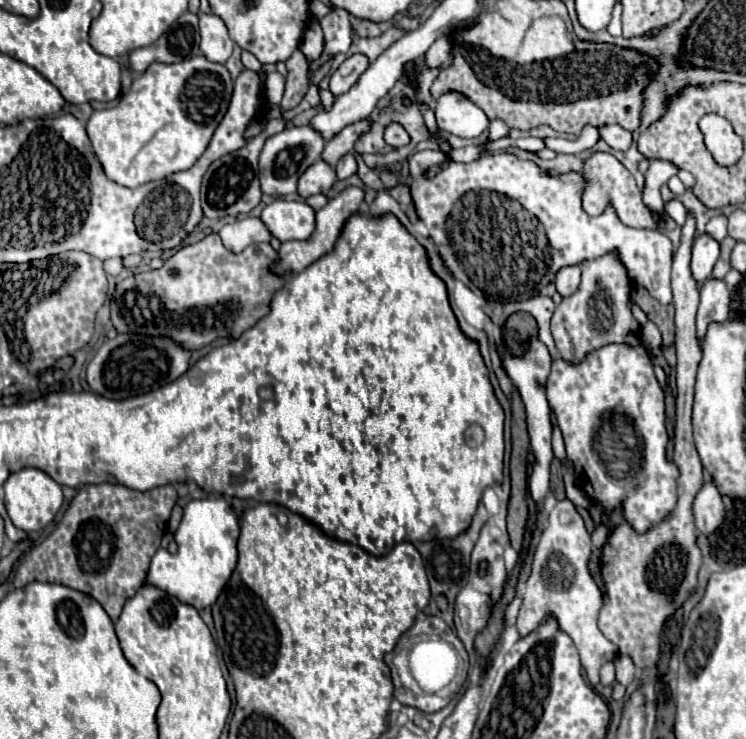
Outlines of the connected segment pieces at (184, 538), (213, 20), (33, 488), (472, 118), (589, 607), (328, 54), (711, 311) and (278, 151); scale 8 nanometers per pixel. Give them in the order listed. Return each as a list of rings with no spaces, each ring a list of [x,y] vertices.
[[[207,497],[187,503],[181,525],[175,531],[175,541],[179,547],[175,557],[157,557],[155,553],[149,563],[149,575],[145,575],[145,585],[153,585],[195,609],[213,605],[235,569],[237,537],[239,521],[227,499]]]
[[[199,13],[199,33],[201,33],[201,51],[209,61],[225,63],[231,57],[235,43],[231,41],[221,17],[213,13]]]
[[[25,467],[21,471],[11,473],[7,481],[3,483],[3,491],[5,491],[5,507],[7,507],[9,517],[13,519],[13,525],[21,527],[27,533],[47,527],[55,519],[63,503],[61,485],[55,479],[51,479],[45,471],[35,469],[35,467]]]
[[[461,93],[441,95],[435,105],[435,115],[439,129],[465,139],[475,139],[489,127],[487,115]]]
[[[559,501],[551,509],[547,517],[547,525],[539,537],[539,545],[533,559],[533,573],[525,583],[523,605],[517,617],[517,629],[521,637],[529,635],[543,619],[551,613],[559,621],[559,627],[573,639],[581,665],[587,673],[591,685],[599,683],[601,665],[613,661],[619,655],[619,647],[599,631],[597,617],[603,607],[603,593],[595,585],[589,573],[589,557],[591,557],[591,535],[583,527],[583,519],[577,513],[571,501]]]
[[[333,9],[329,15],[325,15],[321,19],[321,29],[325,35],[325,49],[321,59],[311,63],[311,69],[317,69],[337,53],[347,53],[351,45],[353,27],[349,21],[349,13],[345,9]]]
[[[707,279],[701,285],[701,301],[697,311],[697,335],[703,339],[711,321],[725,321],[729,317],[729,289],[723,279]]]
[[[289,127],[283,129],[281,133],[269,137],[265,141],[265,147],[259,155],[259,179],[261,179],[261,191],[265,195],[287,195],[295,193],[297,187],[297,177],[311,165],[311,149],[323,149],[325,141],[321,135],[317,135],[311,127]]]

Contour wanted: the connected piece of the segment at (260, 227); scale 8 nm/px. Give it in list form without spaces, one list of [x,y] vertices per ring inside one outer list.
[[[257,217],[235,221],[233,227],[221,229],[219,235],[223,241],[227,241],[227,249],[233,253],[241,253],[245,247],[259,243],[259,241],[271,241],[271,233]]]

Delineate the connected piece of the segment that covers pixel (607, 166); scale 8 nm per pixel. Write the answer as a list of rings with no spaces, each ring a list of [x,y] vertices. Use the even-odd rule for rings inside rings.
[[[593,153],[591,157],[585,159],[583,163],[583,179],[585,183],[589,183],[589,187],[585,187],[583,191],[583,211],[587,215],[601,215],[605,211],[605,207],[613,207],[617,217],[621,219],[621,223],[629,225],[629,227],[645,227],[645,229],[657,229],[659,223],[659,215],[653,213],[643,201],[641,201],[641,189],[635,185],[633,175],[629,173],[629,169],[617,161],[611,153]]]

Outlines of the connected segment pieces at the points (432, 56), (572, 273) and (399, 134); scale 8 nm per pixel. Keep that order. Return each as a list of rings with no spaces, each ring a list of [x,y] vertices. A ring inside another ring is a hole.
[[[447,31],[445,35],[441,35],[441,39],[437,39],[433,43],[433,47],[429,47],[429,51],[425,53],[425,61],[429,67],[447,67],[451,65],[451,31]]]
[[[563,267],[561,271],[557,271],[557,291],[561,293],[561,297],[571,295],[577,287],[579,287],[579,279],[581,279],[581,271],[579,267]]]
[[[389,123],[389,125],[385,127],[383,137],[385,137],[385,141],[387,141],[389,145],[393,145],[393,147],[403,147],[403,145],[409,143],[409,135],[407,135],[407,131],[403,129],[401,123]]]

